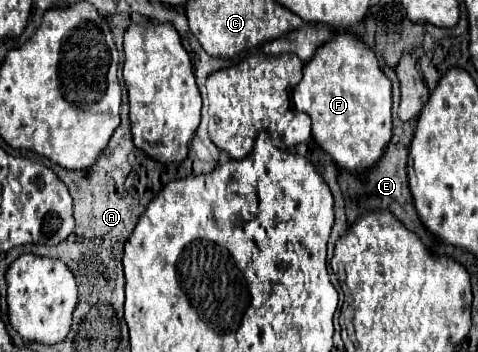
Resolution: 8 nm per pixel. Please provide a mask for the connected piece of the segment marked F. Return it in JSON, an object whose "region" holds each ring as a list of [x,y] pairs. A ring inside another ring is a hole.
{"region":[[[338,33],[334,35],[314,57],[304,65],[304,77],[296,85],[292,93],[296,109],[304,111],[312,119],[312,137],[314,141],[340,165],[348,171],[362,171],[374,165],[382,153],[386,143],[392,135],[392,121],[390,121],[390,79],[382,73],[376,55],[352,33]]]}

